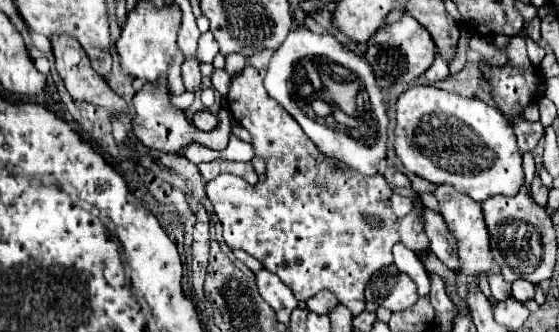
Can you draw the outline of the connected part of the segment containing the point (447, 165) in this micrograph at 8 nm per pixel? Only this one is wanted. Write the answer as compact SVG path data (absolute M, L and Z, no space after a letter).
M412 87L404 91L396 103L394 147L406 171L420 175L434 185L452 185L478 203L494 195L514 197L524 185L522 153L516 145L512 123L500 113L500 109L490 107L480 99L464 99L456 93L436 87Z

